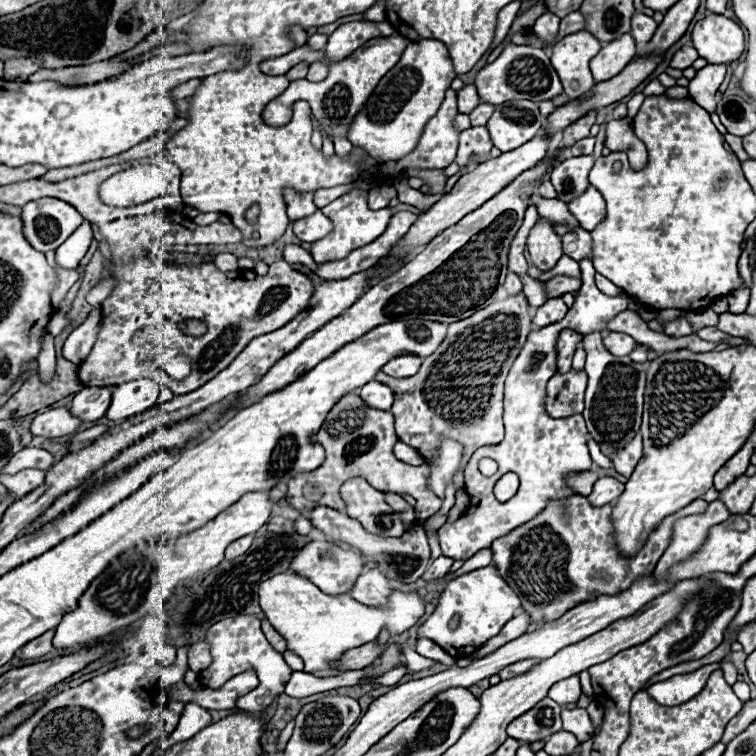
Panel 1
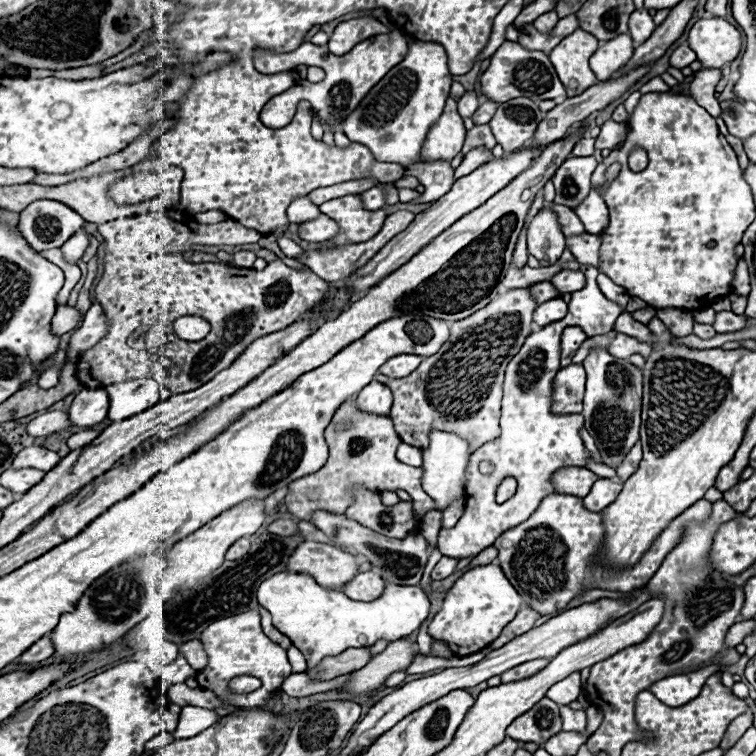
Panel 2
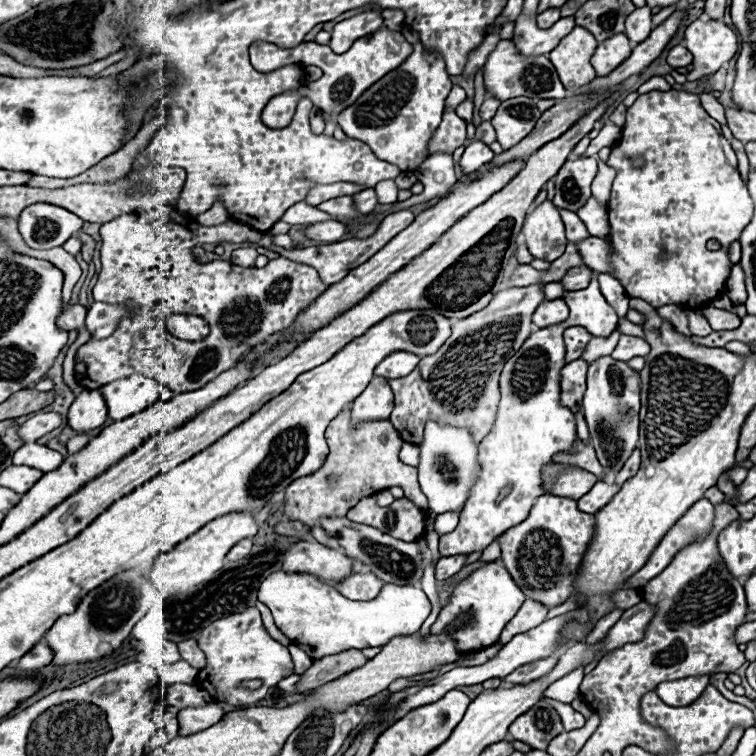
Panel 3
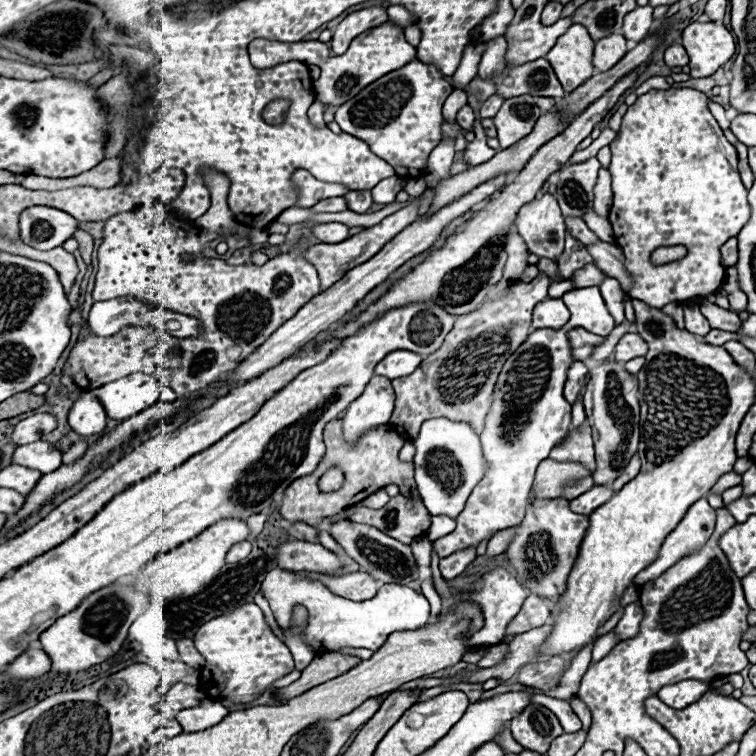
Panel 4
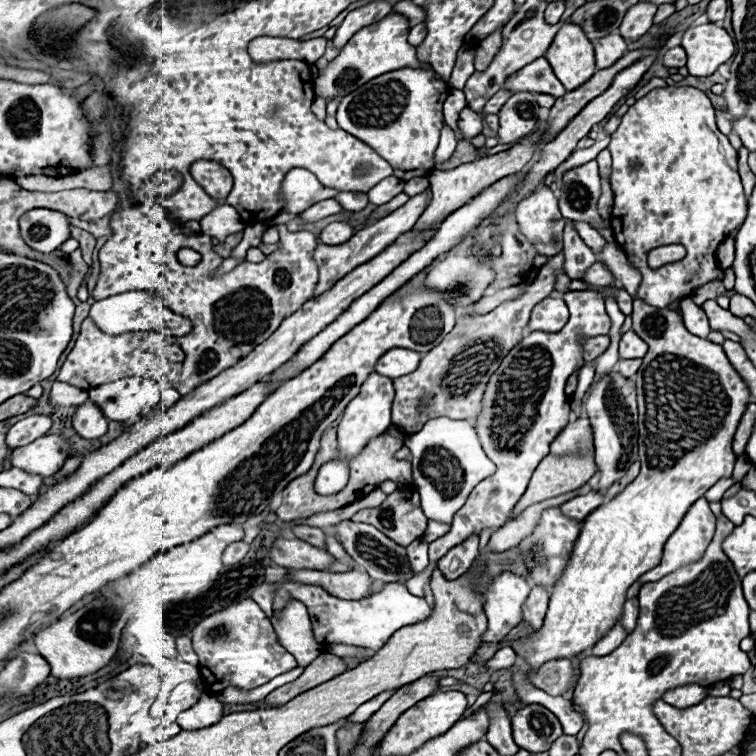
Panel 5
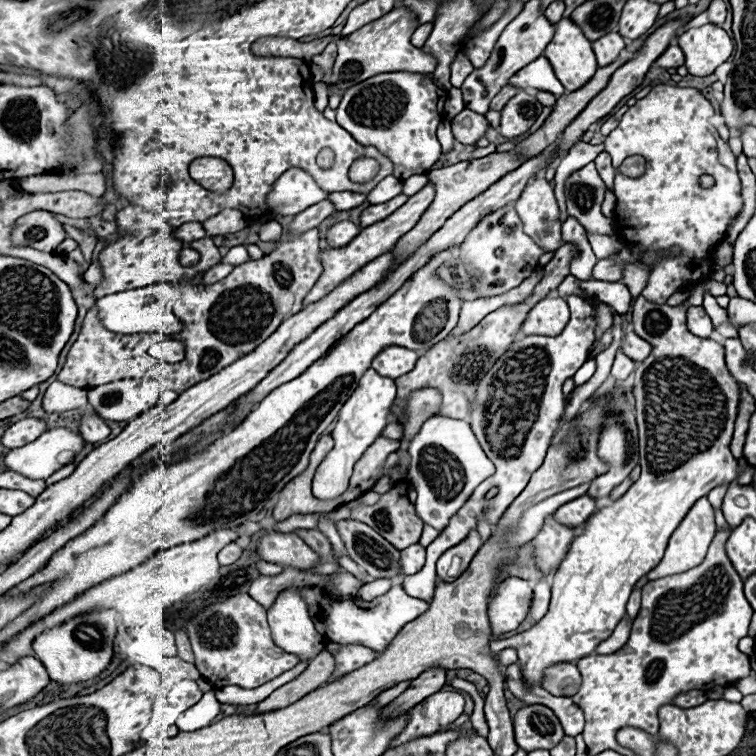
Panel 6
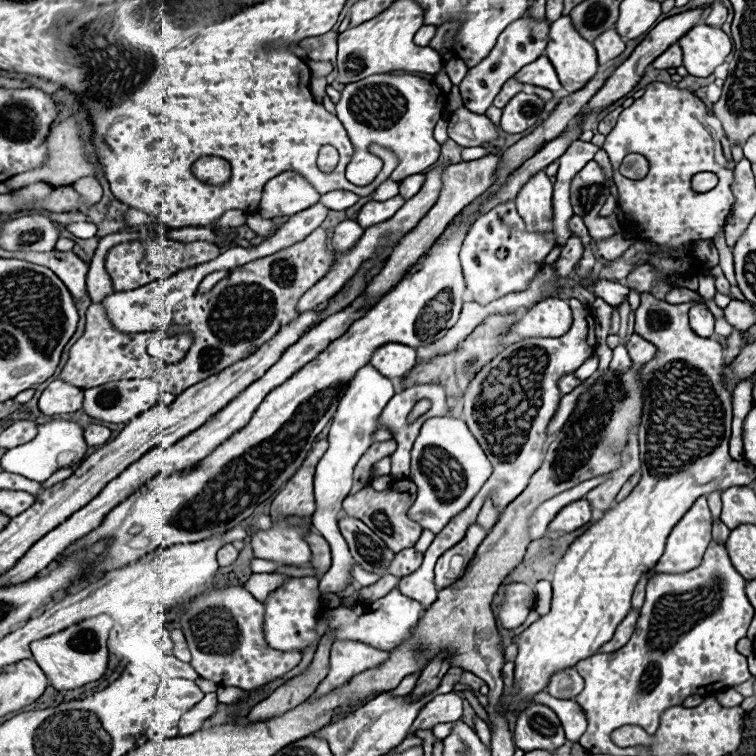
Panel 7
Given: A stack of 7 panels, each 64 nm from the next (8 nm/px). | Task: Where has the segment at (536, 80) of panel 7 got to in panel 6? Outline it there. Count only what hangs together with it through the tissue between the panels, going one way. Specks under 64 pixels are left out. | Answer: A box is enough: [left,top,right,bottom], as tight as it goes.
[509,56,564,94]

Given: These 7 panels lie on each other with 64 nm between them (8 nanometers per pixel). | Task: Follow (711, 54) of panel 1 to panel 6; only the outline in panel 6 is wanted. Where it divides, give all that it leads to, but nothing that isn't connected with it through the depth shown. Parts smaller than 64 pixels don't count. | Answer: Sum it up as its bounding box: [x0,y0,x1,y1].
[678,24,734,76]

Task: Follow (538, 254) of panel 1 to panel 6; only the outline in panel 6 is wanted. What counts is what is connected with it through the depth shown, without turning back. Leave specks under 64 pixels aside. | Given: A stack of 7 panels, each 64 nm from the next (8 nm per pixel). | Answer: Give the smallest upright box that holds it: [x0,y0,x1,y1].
[516,178,562,252]

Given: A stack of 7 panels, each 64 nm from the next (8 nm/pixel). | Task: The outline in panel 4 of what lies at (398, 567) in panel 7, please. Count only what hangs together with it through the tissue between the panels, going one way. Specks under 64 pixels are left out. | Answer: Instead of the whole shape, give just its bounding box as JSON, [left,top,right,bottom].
[412,536,432,566]

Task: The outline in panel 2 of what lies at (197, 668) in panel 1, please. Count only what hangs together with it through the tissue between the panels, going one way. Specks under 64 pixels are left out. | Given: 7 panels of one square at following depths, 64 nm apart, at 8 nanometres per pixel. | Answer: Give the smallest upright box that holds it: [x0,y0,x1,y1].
[180,640,208,672]

